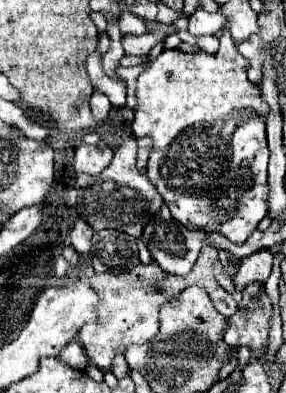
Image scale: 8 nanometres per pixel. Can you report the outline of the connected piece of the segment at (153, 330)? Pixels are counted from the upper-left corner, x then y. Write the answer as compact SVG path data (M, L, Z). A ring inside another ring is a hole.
M150 261L148 265L138 263L130 273L124 273L124 275L114 275L114 273L100 275L94 271L86 271L80 279L88 281L88 285L92 285L92 289L102 297L98 321L84 325L78 333L78 341L84 347L88 359L102 371L112 369L114 357L124 355L124 349L128 345L146 343L148 339L152 339L158 333L158 311L162 309L162 305L190 285L204 287L208 291L210 299L214 301L214 307L220 313L224 313L226 317L230 317L238 311L238 303L232 296L226 293L212 277L208 277L208 273L198 275L196 267L192 269L192 273L188 273L184 277L176 277L176 275L164 273L160 269L160 265L156 265L156 261ZM194 275L196 275L196 281L194 281Z

